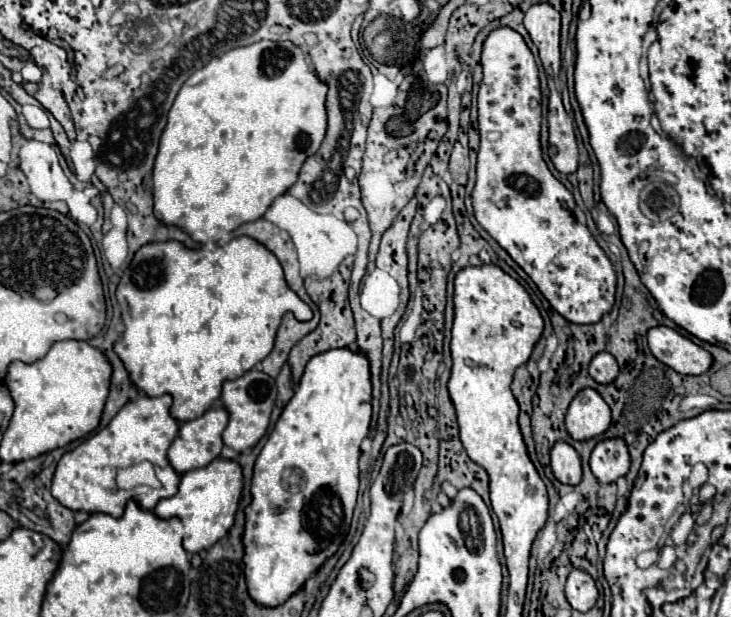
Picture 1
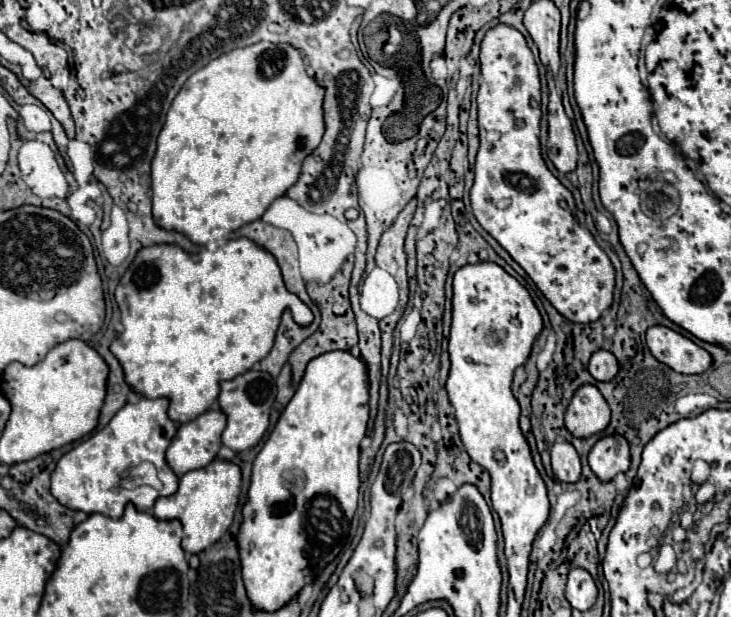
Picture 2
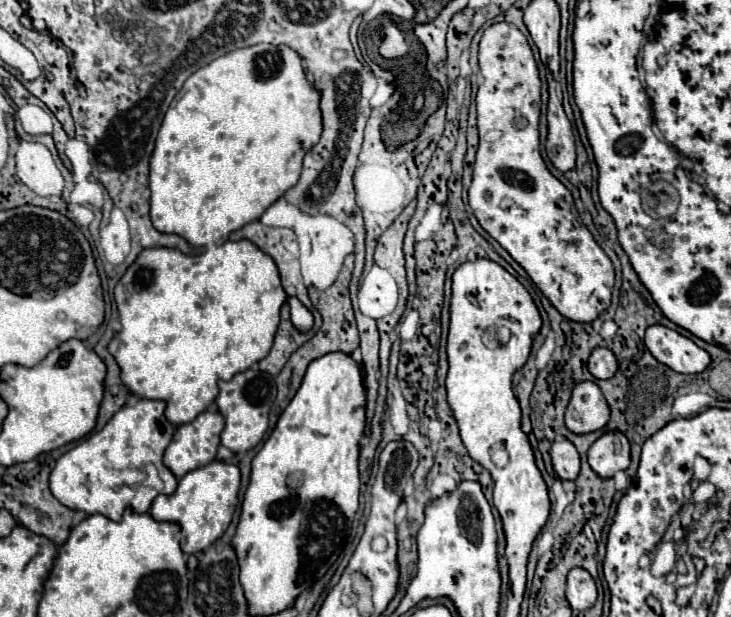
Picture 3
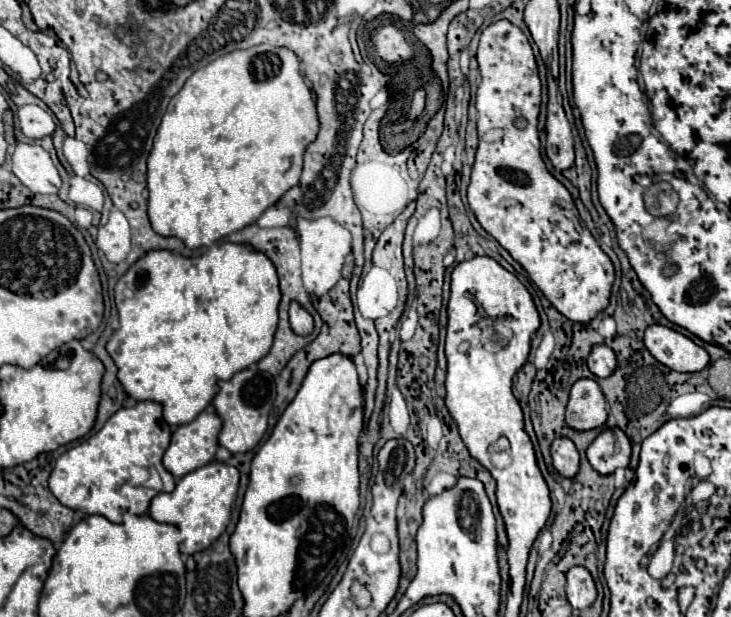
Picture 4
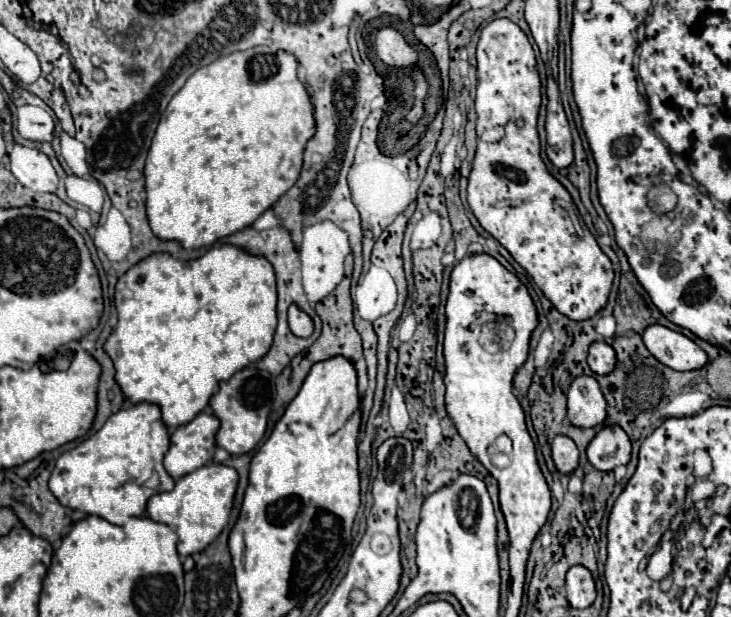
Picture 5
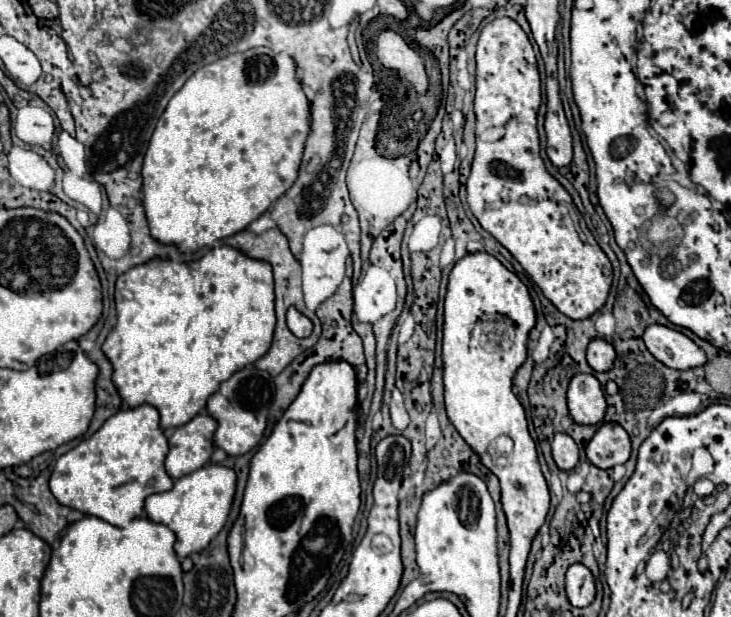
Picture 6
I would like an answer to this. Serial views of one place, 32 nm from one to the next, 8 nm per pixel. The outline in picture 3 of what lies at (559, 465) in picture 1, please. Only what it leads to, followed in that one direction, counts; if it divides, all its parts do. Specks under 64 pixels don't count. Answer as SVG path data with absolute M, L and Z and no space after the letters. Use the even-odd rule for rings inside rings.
M568 440L554 442L550 456L552 456L554 472L560 480L576 480L578 478L580 458L578 458L578 452L572 442L568 442Z

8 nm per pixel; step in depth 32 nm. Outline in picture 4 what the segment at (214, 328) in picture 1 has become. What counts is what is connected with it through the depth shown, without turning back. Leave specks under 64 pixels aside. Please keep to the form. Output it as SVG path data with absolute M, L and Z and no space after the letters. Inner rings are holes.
M224 242L222 246L216 246L216 248L208 250L206 254L202 254L198 258L186 258L186 256L180 256L176 252L170 252L170 250L150 250L150 252L146 252L118 280L118 284L114 288L114 300L116 300L116 308L118 308L118 314L120 314L120 330L114 332L114 336L108 340L106 350L118 366L118 380L122 382L128 396L132 396L136 400L160 402L164 406L164 420L170 426L182 426L182 424L188 424L190 420L194 420L206 406L210 406L212 398L218 392L218 380L230 380L236 372L240 372L240 370L248 368L250 364L262 360L262 356L266 356L266 352L270 352L270 344L272 344L272 338L274 338L274 332L276 332L276 326L278 326L278 304L282 300L282 292L280 292L276 268L264 252L258 252L250 244ZM296 300L290 302L290 324L292 324L292 330L298 332L298 334L302 334L302 336L310 334L312 328L314 328L312 316Z

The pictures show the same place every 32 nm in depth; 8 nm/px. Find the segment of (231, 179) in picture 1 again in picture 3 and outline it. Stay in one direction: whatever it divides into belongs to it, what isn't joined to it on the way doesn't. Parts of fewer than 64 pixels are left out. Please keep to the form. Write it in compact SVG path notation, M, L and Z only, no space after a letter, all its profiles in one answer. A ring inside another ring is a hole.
M254 44L248 48L240 48L240 50L232 50L216 60L212 60L210 64L206 64L204 68L196 70L182 86L182 90L176 94L176 98L172 100L162 128L158 132L156 138L156 148L152 152L150 158L150 218L154 220L154 226L160 232L174 232L184 236L192 246L204 246L210 244L214 240L220 240L224 236L228 236L230 232L242 228L248 222L254 222L262 216L262 212L274 202L278 200L288 188L292 188L298 182L300 170L302 170L302 158L306 156L308 150L312 150L322 136L322 110L320 110L320 96L322 92L308 80L304 68L302 68L302 58L296 50L292 50L290 46L274 46L274 44Z

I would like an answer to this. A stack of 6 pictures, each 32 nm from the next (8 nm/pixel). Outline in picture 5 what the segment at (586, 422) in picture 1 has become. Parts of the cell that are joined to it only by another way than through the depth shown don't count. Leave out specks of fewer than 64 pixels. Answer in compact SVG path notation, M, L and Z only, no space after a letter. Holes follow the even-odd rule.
M580 376L568 390L568 414L572 426L594 428L606 420L606 398L592 376Z

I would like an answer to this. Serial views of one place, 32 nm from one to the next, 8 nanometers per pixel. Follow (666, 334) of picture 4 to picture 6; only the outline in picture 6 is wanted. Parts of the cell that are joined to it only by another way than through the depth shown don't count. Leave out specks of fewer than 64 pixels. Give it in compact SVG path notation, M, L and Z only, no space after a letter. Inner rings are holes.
M652 324L642 338L650 354L668 368L690 370L706 364L706 354L688 336L668 326Z

